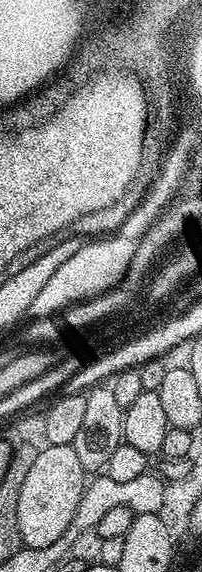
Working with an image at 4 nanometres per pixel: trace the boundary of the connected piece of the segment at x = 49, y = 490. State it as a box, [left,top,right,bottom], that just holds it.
[17,444,84,548]

